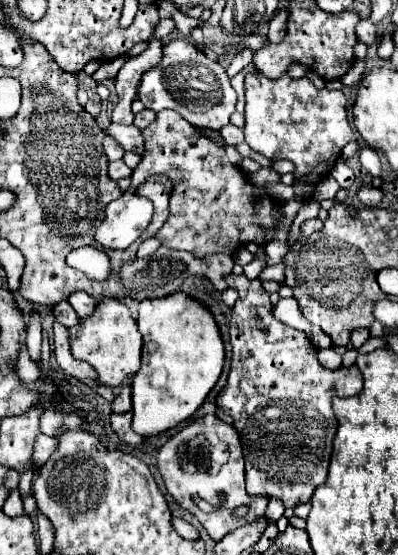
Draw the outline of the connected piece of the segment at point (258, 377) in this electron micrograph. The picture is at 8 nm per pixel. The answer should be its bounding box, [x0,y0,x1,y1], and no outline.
[218,275,362,507]

